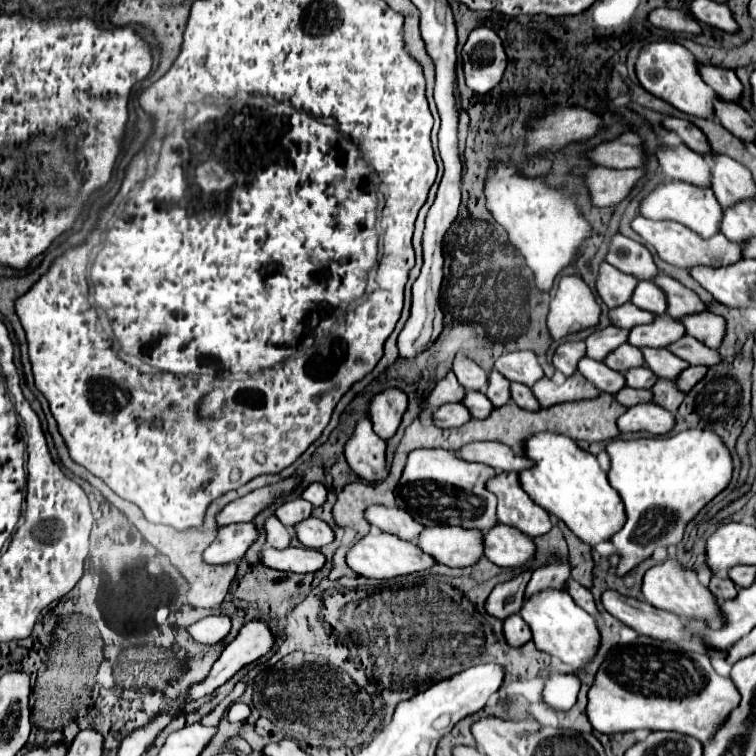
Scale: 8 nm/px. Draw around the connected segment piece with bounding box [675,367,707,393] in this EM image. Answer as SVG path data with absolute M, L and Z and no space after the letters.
M689 367L689 369L685 369L685 371L677 377L675 383L679 385L681 391L689 393L689 389L693 389L693 385L697 385L697 381L699 381L701 377L705 377L705 373L707 373L707 367Z

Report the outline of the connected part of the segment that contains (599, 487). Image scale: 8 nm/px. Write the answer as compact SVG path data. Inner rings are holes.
M559 433L533 435L527 441L527 457L535 461L535 467L521 471L523 489L529 493L529 497L537 505L545 507L547 513L561 519L585 545L595 547L601 541L609 541L611 535L617 533L617 529L621 529L621 525L625 525L625 509L623 509L623 501L621 501L619 493L609 485L607 475L599 469L597 457L579 449L573 439L569 439L567 435L559 435Z

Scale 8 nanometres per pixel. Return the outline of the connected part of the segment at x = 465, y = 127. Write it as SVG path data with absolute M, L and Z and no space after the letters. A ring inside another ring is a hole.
M455 81L455 97L457 97L457 113L459 113L459 129L457 129L457 133L459 133L459 149L461 149L461 155L463 155L463 151L465 151L465 137L467 137L467 131L469 131L469 115L467 115L467 111L463 111L463 107L461 107L461 103L459 103L459 87L457 87L457 81Z

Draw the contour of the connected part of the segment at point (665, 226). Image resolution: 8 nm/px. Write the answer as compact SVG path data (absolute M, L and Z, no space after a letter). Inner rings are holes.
M635 217L633 219L633 229L649 243L655 247L655 251L659 253L659 257L663 261L667 261L669 265L675 265L679 269L693 269L693 265L709 265L709 267L725 267L725 265L733 265L737 261L741 261L741 247L727 241L725 235L715 235L709 241L701 239L699 235L695 235L691 229L687 229L685 225L673 223L673 221L651 221L645 217Z

